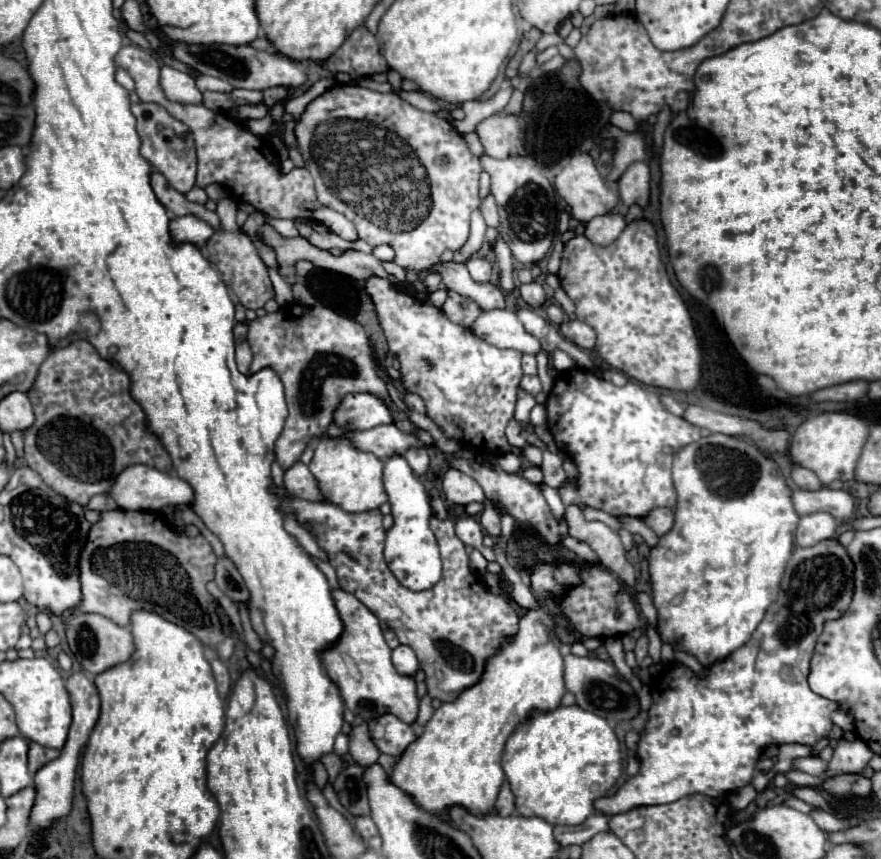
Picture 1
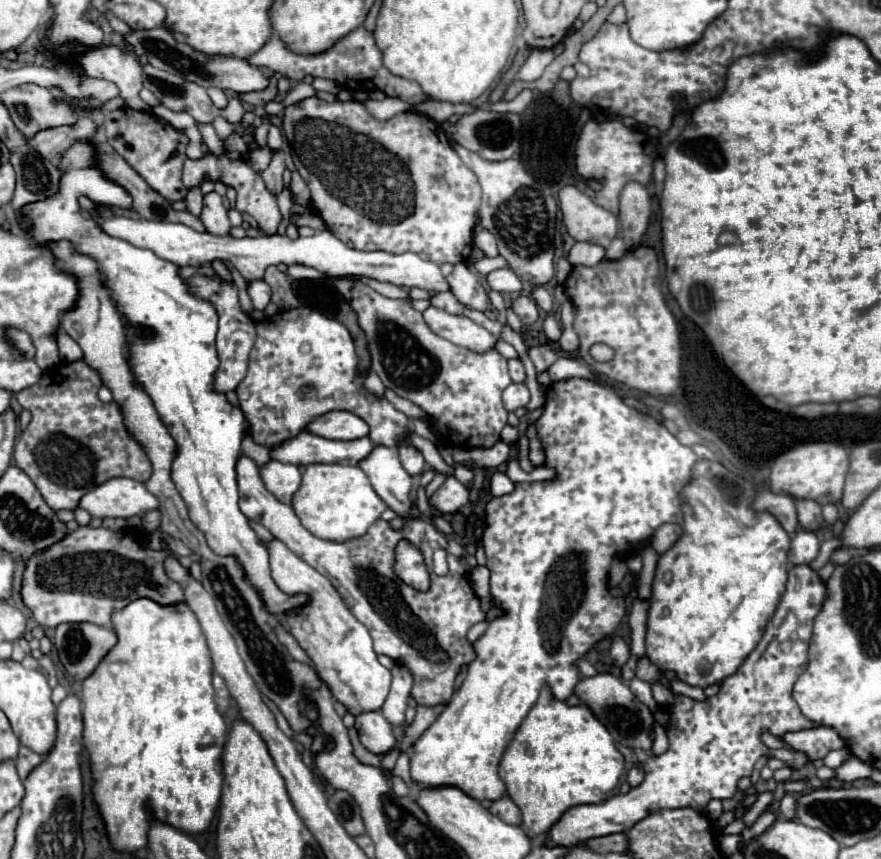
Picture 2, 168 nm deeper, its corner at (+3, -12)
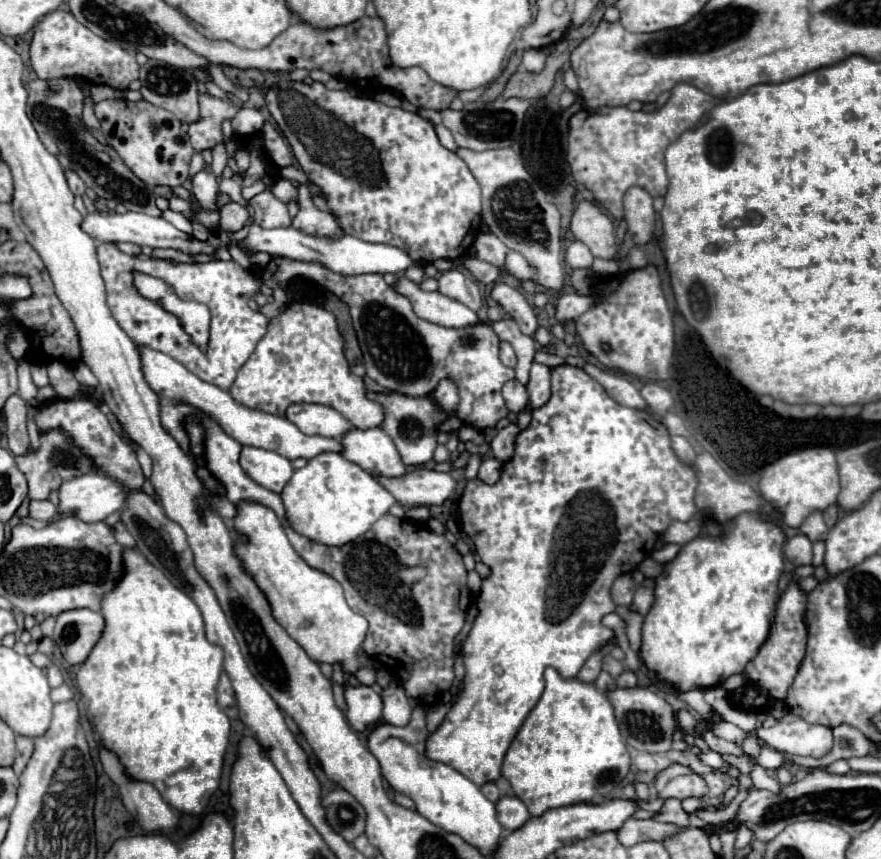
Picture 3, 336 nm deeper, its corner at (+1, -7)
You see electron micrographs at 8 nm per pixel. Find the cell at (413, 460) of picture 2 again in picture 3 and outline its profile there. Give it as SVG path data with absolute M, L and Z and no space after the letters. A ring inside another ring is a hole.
M441 380L437 392L431 398L411 398L411 396L397 396L393 394L373 394L369 392L371 400L377 400L385 408L385 424L381 426L395 442L403 462L407 466L421 466L433 458L433 450L437 446L437 424L443 422L457 406L457 388L451 380Z

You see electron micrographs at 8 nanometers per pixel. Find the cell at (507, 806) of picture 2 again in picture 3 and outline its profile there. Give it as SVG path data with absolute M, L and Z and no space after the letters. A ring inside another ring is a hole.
M503 796L495 806L497 806L497 818L501 820L501 826L507 832L517 830L531 818L527 806L517 796Z

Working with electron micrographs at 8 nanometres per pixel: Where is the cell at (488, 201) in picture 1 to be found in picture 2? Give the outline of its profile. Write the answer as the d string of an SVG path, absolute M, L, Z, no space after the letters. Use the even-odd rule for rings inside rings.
M483 231L483 235L475 237L475 247L481 249L485 253L485 257L497 257L497 245L495 245L495 237L489 231Z

